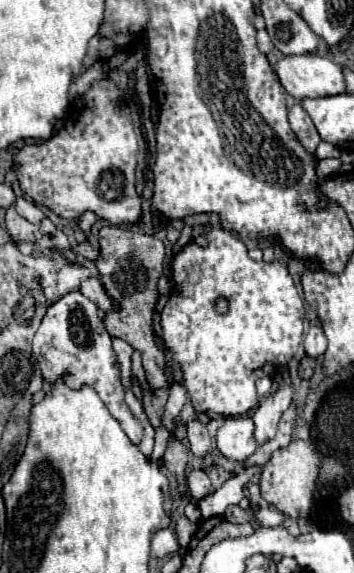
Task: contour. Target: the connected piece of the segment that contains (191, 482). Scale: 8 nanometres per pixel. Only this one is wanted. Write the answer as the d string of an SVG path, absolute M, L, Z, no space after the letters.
M204 470L188 472L188 492L194 500L204 498L206 494L210 494L210 490L212 490L212 484L210 484L210 478L206 476Z

